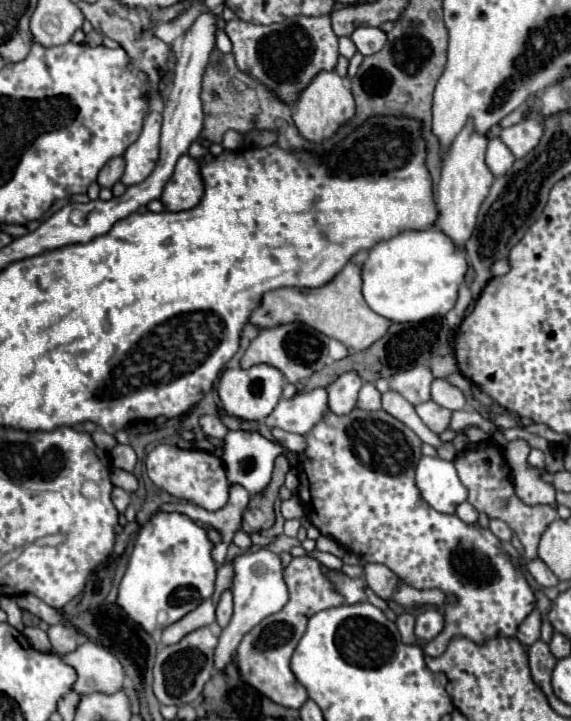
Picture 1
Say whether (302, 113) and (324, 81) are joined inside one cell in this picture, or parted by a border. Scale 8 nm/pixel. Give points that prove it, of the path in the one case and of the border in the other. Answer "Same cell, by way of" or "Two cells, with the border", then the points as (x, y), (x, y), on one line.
Same cell, by way of (305, 101)

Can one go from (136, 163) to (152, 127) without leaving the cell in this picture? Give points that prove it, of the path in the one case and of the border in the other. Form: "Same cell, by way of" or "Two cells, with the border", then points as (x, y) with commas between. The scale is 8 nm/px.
Same cell, by way of (139, 152)

